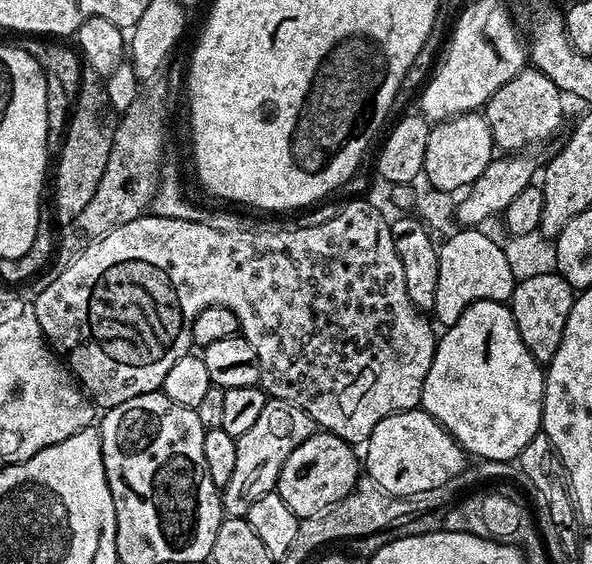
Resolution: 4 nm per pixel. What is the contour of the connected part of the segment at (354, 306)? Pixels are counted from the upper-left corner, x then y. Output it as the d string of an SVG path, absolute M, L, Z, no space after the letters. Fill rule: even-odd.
M366 201L341 206L336 215L322 225L314 225L310 229L298 229L292 225L278 233L261 233L257 229L220 232L212 228L210 223L175 220L174 217L145 213L126 225L118 225L118 229L104 235L96 243L91 243L72 262L70 269L58 273L58 281L50 281L46 289L35 292L34 306L38 325L49 347L61 360L66 361L68 370L82 384L93 404L97 408L107 409L122 405L122 401L130 401L130 397L142 397L142 393L161 390L166 373L170 373L170 363L189 354L194 317L198 317L198 313L202 313L202 309L210 305L222 305L230 309L234 317L238 317L239 334L250 341L250 345L254 345L254 353L258 353L260 362L260 383L271 398L290 401L290 405L306 412L317 428L342 437L347 443L364 445L367 444L370 433L374 433L374 425L378 425L378 421L399 411L414 411L420 407L426 373L430 373L438 342L437 332L432 332L433 324L429 316L416 308L410 301L410 293L406 293L406 277L402 274L402 261L398 261L398 249L394 249L395 240L391 222Z

